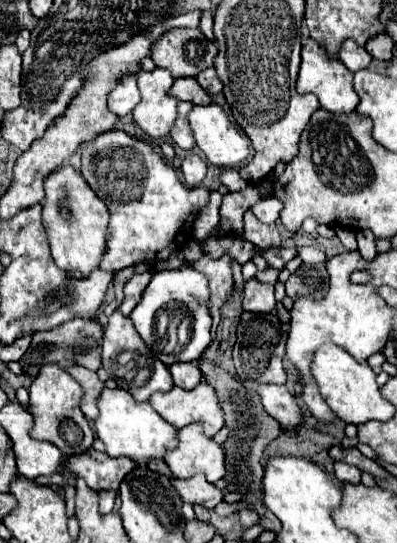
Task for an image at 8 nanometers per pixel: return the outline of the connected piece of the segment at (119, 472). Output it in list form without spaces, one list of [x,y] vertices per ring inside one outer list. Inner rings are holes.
[[[94,448],[78,456],[68,456],[62,462],[62,470],[84,478],[94,490],[118,490],[122,478],[134,468],[136,464],[132,458],[110,458],[108,454],[96,452]]]

